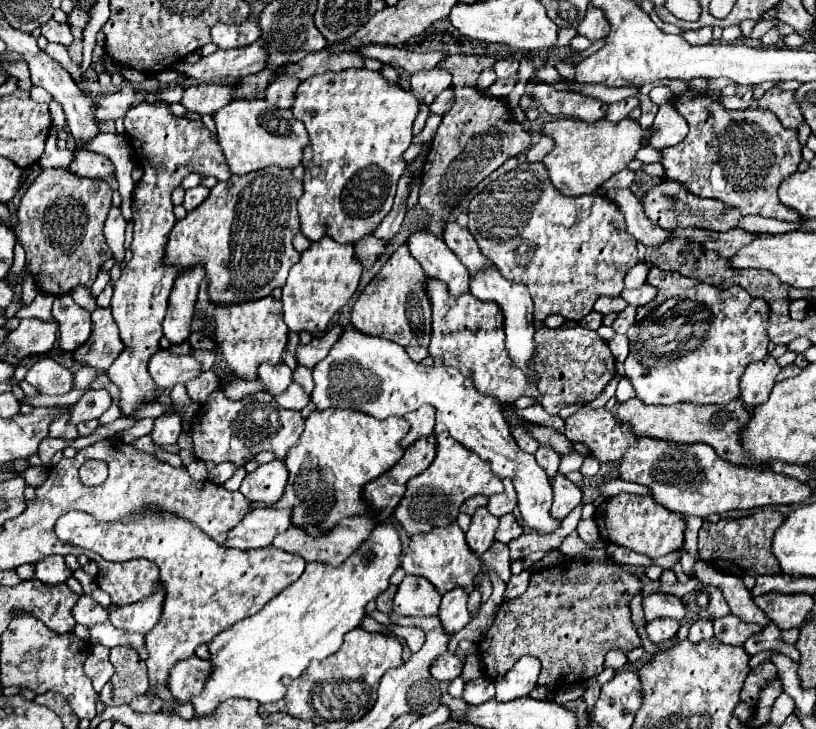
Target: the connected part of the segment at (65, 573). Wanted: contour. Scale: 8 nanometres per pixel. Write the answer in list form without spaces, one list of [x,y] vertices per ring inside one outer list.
[[[60,555],[46,557],[46,559],[36,563],[36,575],[34,577],[44,581],[46,585],[64,583],[70,575],[72,575],[72,571],[68,569],[68,565],[64,563],[64,557],[60,557]]]

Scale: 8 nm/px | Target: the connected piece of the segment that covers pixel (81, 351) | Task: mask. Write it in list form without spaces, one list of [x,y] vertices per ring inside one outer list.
[[[98,307],[94,313],[94,337],[74,351],[74,357],[90,367],[108,369],[122,351],[122,339],[110,307]]]

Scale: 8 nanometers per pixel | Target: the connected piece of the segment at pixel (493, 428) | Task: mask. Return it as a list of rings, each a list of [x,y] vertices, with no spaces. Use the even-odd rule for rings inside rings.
[[[346,325],[346,333],[342,333],[342,339],[338,339],[338,343],[334,345],[334,349],[328,353],[328,357],[324,357],[314,369],[314,391],[312,391],[312,401],[316,403],[316,409],[356,409],[362,413],[368,413],[376,419],[386,419],[392,415],[406,415],[414,409],[418,409],[424,403],[430,403],[432,407],[436,407],[436,431],[448,431],[458,443],[462,443],[466,449],[474,451],[478,457],[490,461],[492,471],[496,475],[500,475],[500,479],[510,477],[514,483],[514,489],[518,493],[518,507],[522,513],[522,519],[526,521],[526,525],[536,531],[536,533],[552,533],[558,529],[558,525],[562,523],[560,519],[554,519],[550,515],[550,505],[552,505],[552,485],[550,479],[546,475],[546,471],[536,463],[534,455],[530,453],[522,453],[510,433],[510,427],[502,415],[502,405],[494,399],[494,397],[486,397],[482,393],[478,393],[478,389],[474,387],[474,383],[470,379],[466,379],[456,367],[446,367],[446,365],[438,365],[438,367],[426,367],[420,365],[416,361],[412,361],[408,357],[408,353],[404,351],[404,347],[400,347],[394,341],[386,341],[380,337],[372,337],[366,333],[360,333],[358,329],[354,329],[352,325]]]

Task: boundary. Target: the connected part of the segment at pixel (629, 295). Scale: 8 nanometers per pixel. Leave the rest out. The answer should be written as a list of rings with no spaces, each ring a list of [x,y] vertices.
[[[644,283],[644,285],[638,287],[638,289],[624,289],[624,291],[620,293],[620,297],[624,297],[624,299],[628,301],[628,305],[636,305],[636,307],[650,303],[656,295],[658,295],[658,289],[652,287],[650,283]]]

